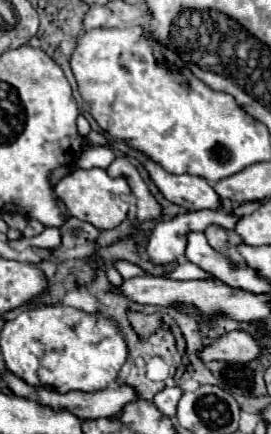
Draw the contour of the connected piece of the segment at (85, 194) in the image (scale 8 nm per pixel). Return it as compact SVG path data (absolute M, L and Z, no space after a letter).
M76 169L68 173L64 179L58 181L56 185L58 197L64 201L68 213L80 221L92 223L96 229L108 231L116 229L122 221L128 217L130 209L130 199L132 199L132 189L126 183L124 177L110 177L104 169Z

